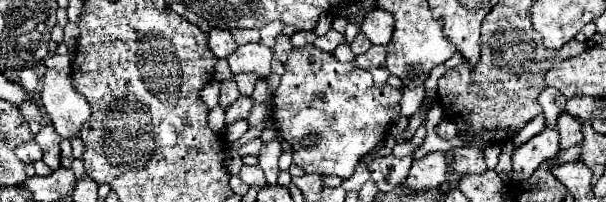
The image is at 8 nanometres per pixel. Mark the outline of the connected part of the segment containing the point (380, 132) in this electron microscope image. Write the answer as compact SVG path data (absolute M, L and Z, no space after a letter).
M314 45L294 49L284 63L284 75L280 87L274 91L274 119L284 140L291 145L292 157L306 173L338 175L342 179L352 177L358 161L384 141L390 121L400 115L402 91L384 87L378 89L370 73L358 69L354 63L340 63L332 53L324 53Z

